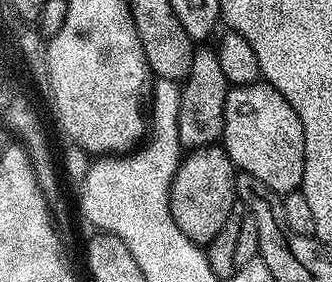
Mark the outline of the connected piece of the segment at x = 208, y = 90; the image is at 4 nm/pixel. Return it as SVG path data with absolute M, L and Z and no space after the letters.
M201 46L194 51L191 70L180 85L179 142L185 150L217 144L225 131L225 103L231 85L219 66L216 51L212 47L205 47L209 46Z

